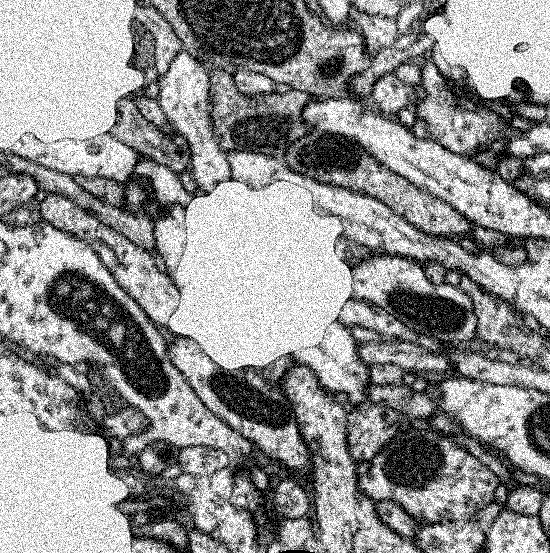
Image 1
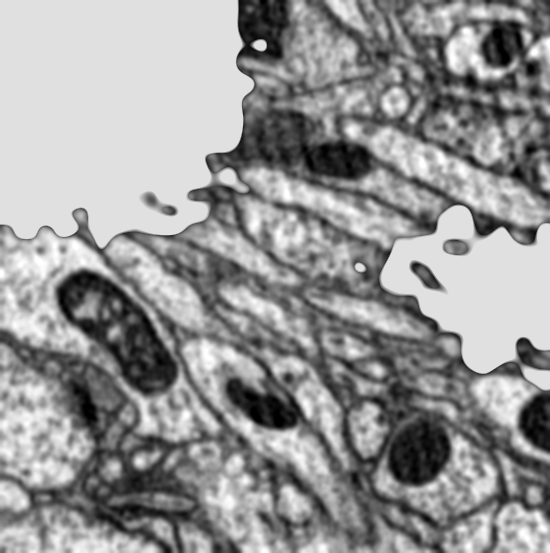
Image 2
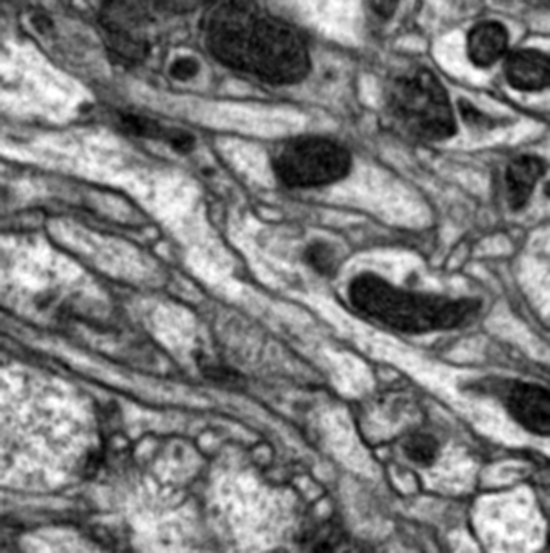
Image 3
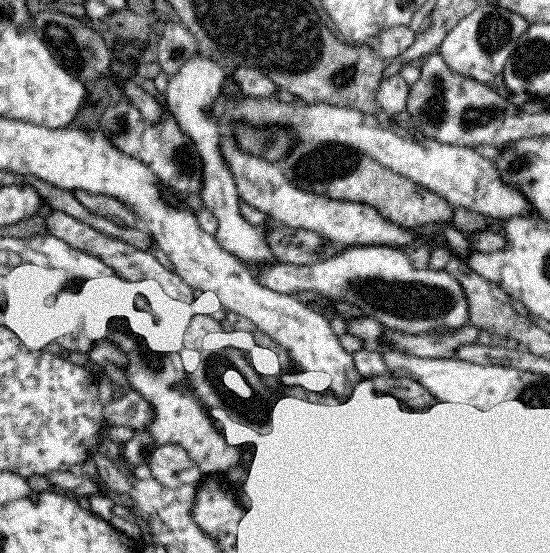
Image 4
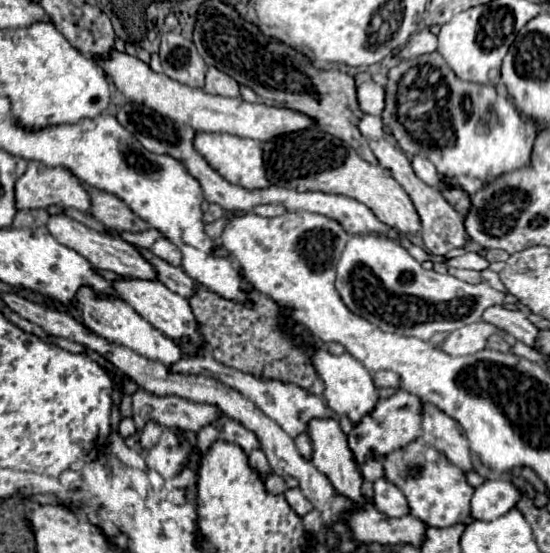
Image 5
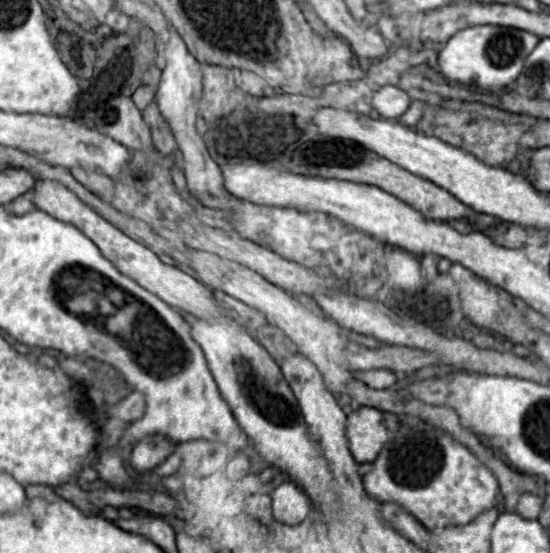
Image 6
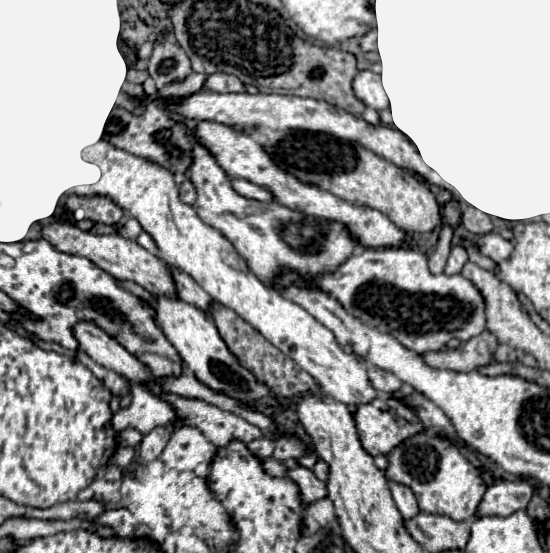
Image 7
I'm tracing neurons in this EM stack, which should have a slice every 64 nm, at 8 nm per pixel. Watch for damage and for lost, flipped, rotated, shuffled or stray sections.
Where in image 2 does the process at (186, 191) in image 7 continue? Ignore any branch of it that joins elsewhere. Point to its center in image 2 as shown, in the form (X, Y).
(225, 210)

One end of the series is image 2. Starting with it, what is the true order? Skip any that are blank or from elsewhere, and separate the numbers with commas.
2, 6, 1, 4, 7, 3, 5

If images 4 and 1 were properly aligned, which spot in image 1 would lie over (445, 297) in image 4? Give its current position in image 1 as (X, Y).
(462, 312)

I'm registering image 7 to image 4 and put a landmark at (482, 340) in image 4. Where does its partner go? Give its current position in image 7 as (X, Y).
(493, 351)

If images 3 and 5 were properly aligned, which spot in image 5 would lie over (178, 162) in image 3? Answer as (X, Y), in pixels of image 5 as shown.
(170, 165)

